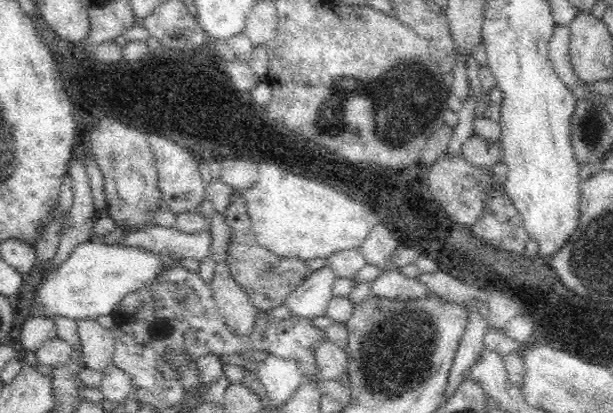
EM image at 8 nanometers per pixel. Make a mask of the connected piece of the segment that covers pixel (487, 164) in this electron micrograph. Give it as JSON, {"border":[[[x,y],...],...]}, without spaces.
{"border":[[[474,135],[463,143],[460,151],[460,156],[475,169],[491,170],[492,166],[501,160],[502,155],[499,143],[486,141]]]}

